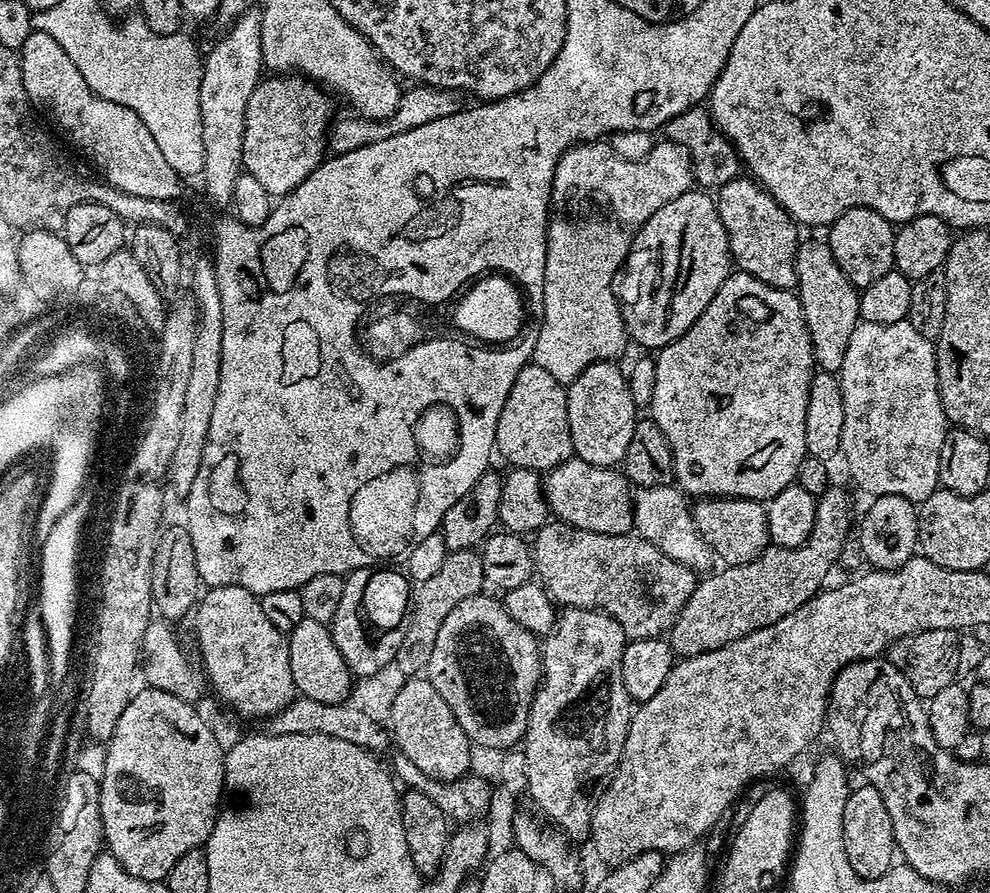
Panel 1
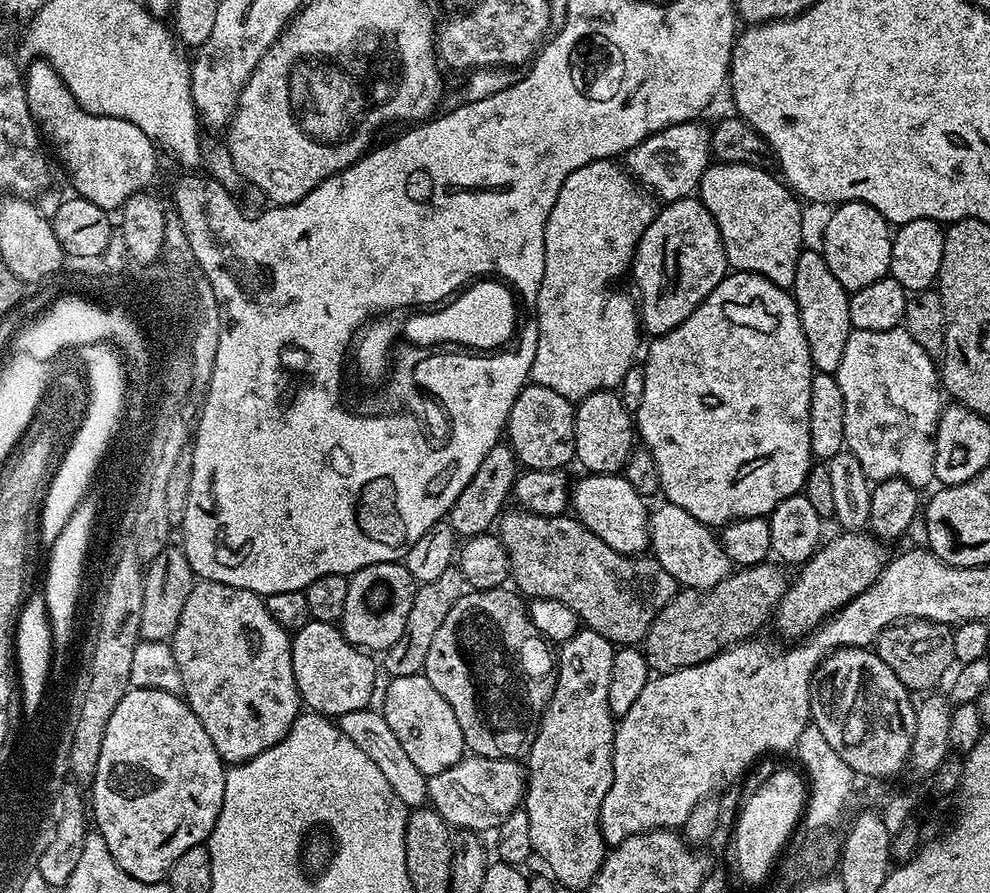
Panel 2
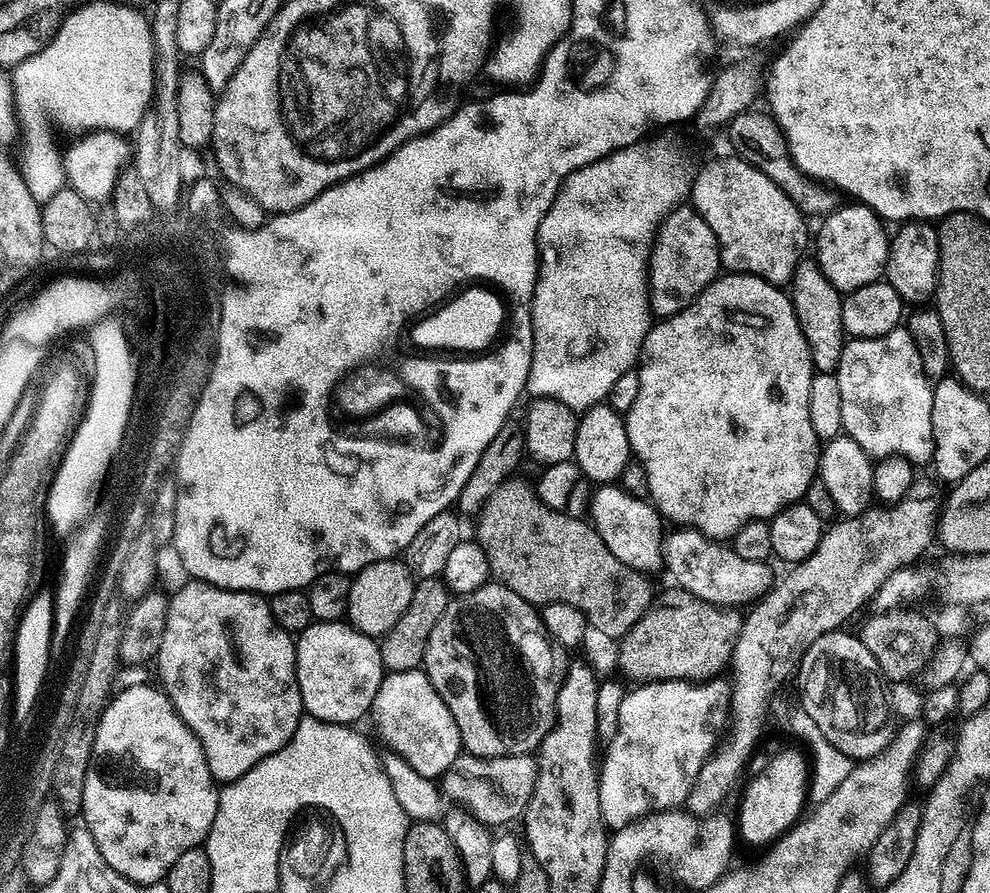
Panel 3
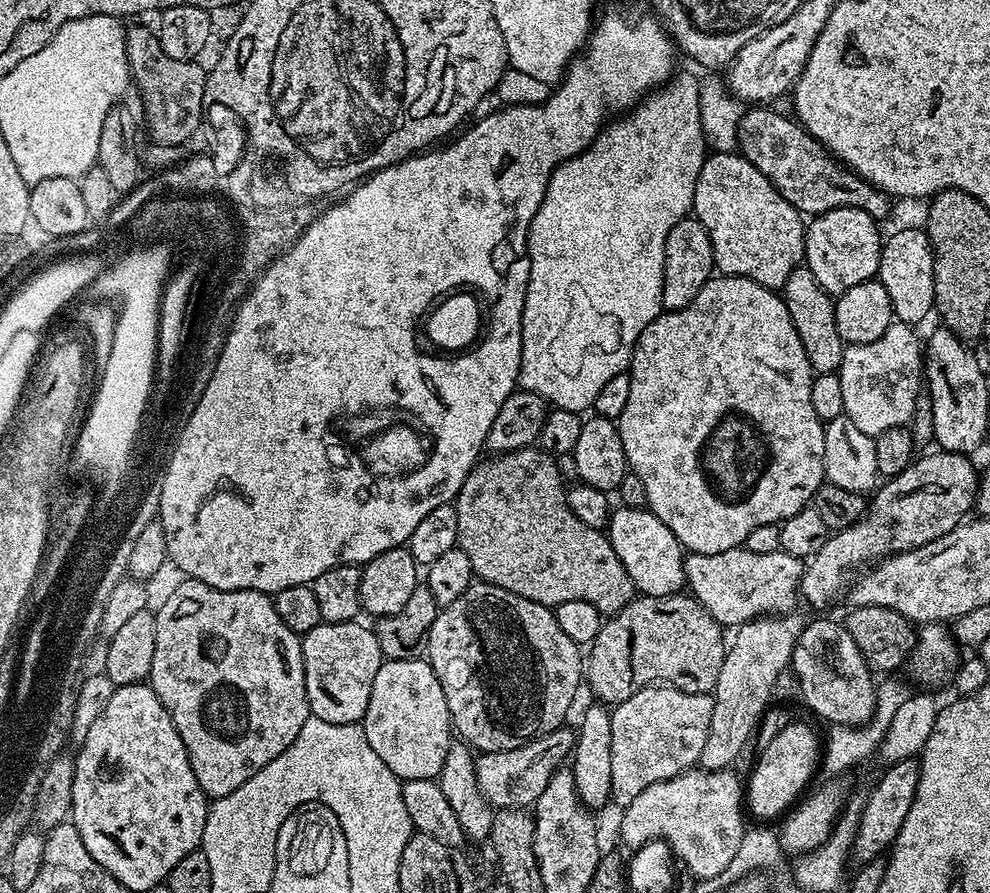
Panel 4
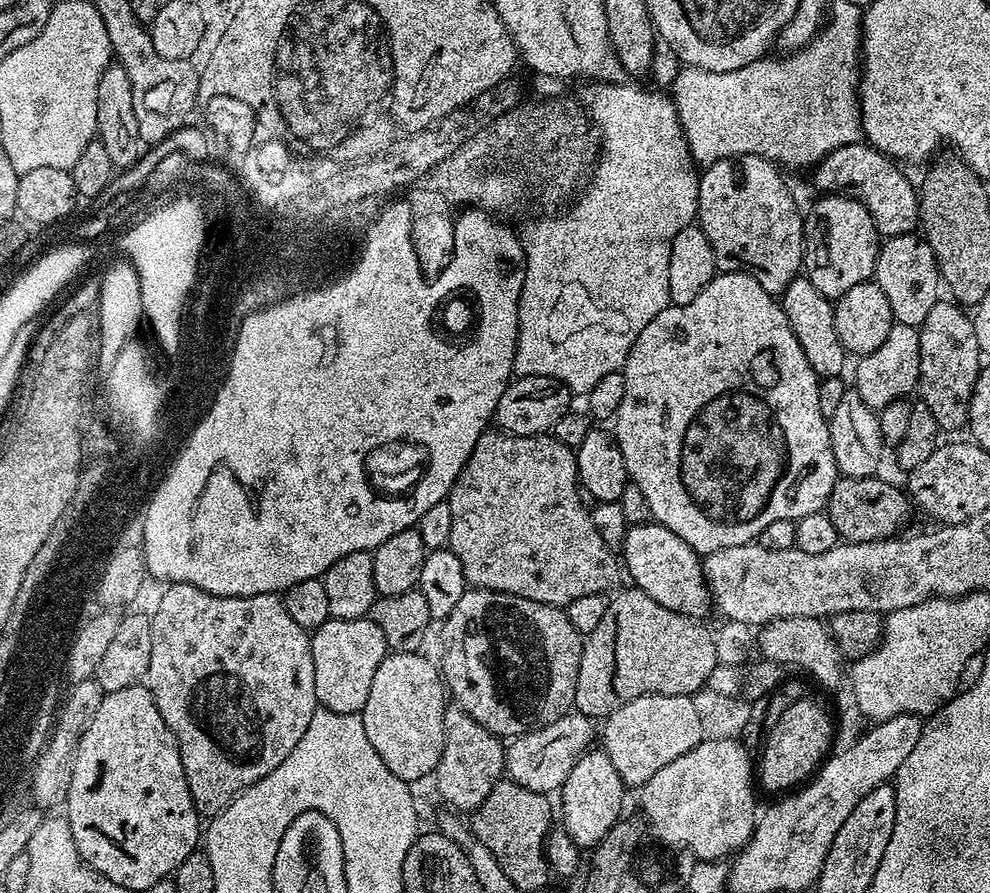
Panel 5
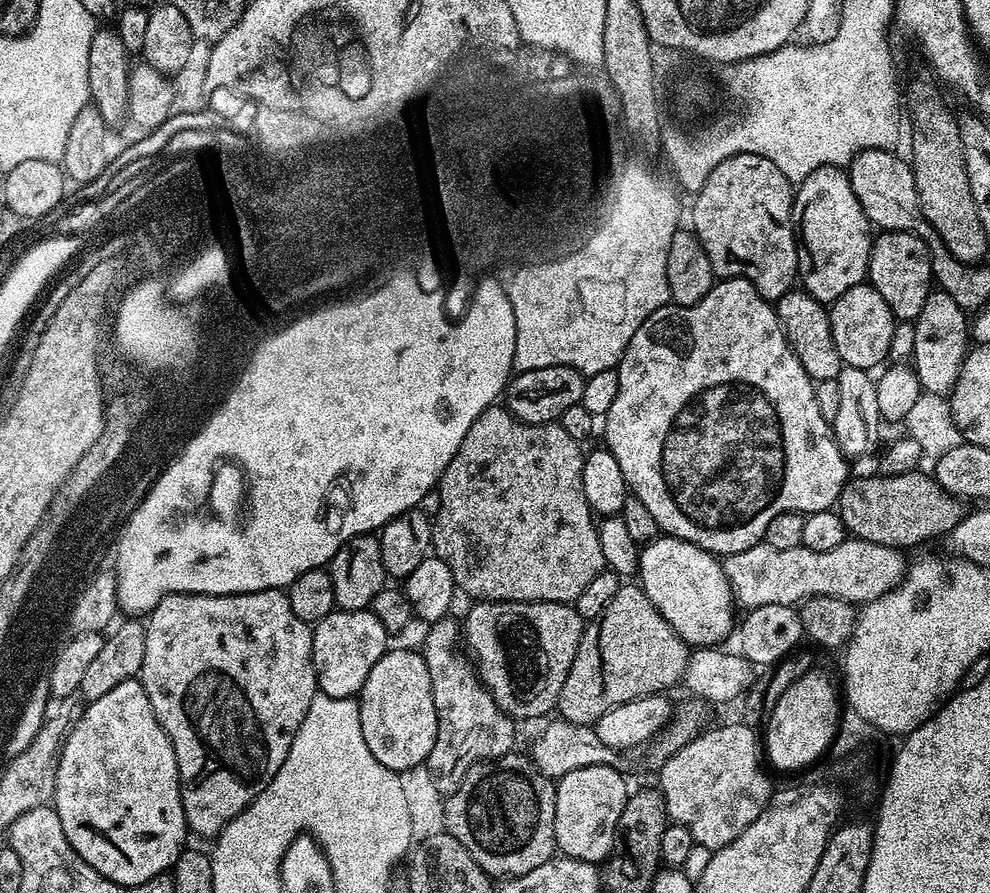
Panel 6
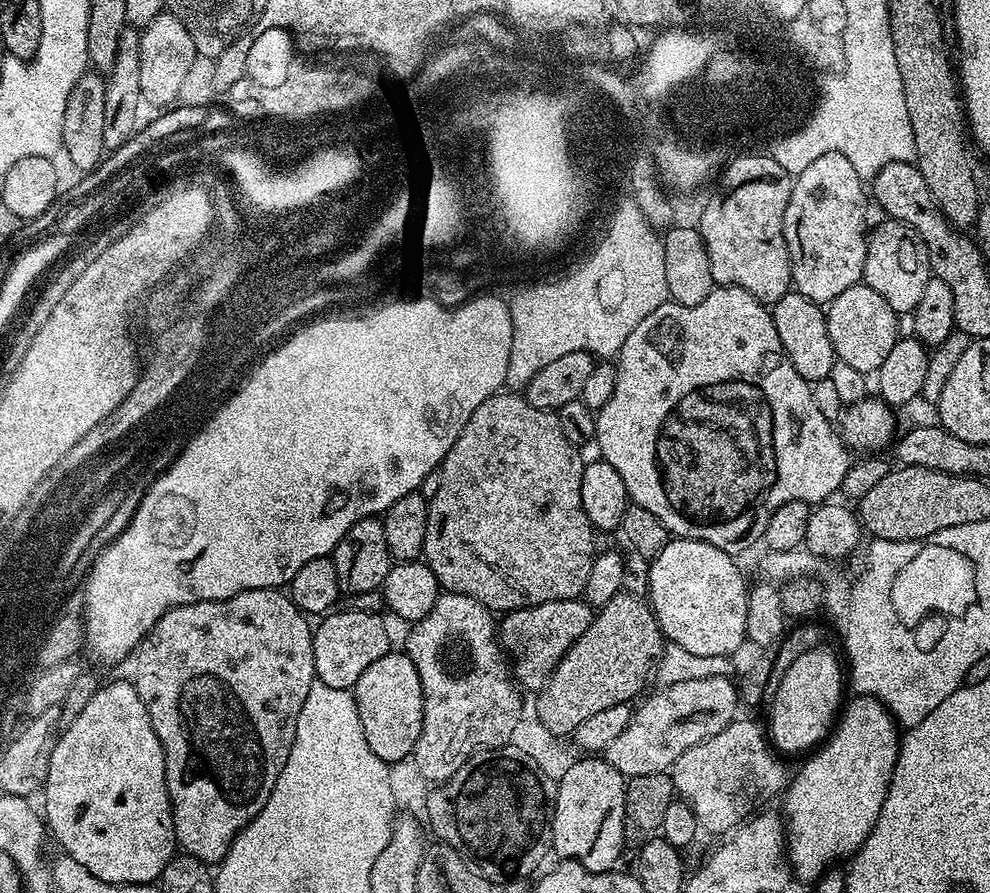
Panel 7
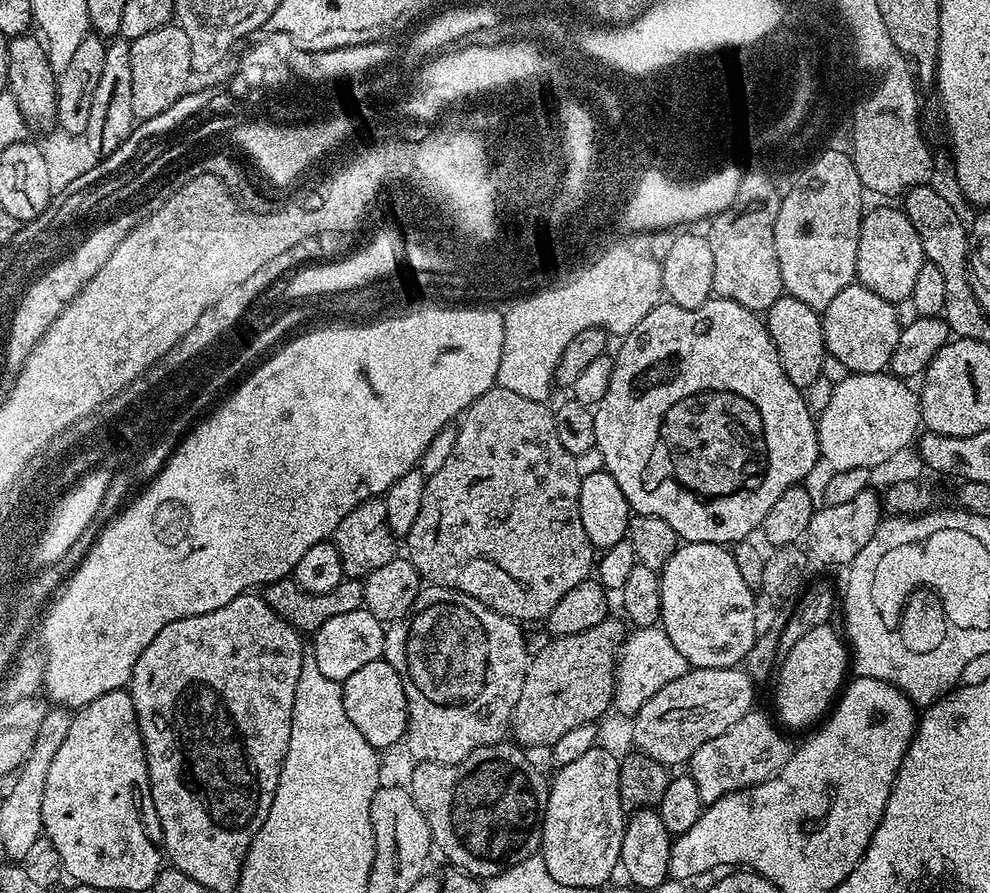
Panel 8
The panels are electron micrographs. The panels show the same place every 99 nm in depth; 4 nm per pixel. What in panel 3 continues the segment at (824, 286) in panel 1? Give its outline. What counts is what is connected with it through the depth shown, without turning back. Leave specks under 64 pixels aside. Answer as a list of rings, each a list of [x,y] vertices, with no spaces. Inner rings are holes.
[[[801,259],[799,266],[794,270],[790,281],[790,299],[794,306],[794,314],[798,318],[798,326],[802,326],[802,334],[810,346],[813,369],[816,372],[835,372],[846,343],[846,333],[842,326],[842,294],[828,281],[826,274],[822,274],[820,265],[815,259]]]

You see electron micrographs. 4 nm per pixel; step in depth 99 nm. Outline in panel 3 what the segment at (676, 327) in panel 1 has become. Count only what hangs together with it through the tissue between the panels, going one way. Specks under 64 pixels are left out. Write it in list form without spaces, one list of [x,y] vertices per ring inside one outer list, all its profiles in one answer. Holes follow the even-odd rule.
[[[691,206],[675,208],[669,216],[664,219],[656,238],[652,241],[652,256],[648,260],[648,303],[652,306],[653,317],[663,318],[678,314],[683,308],[688,308],[706,286],[721,275],[722,265],[720,262],[720,247],[714,238],[714,230],[706,226],[706,222]]]

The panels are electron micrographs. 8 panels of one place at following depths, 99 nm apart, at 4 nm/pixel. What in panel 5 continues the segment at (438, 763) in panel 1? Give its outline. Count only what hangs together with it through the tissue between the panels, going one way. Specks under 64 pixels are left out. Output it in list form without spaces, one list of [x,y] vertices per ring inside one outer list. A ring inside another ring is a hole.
[[[392,652],[385,656],[374,674],[374,682],[370,682],[370,694],[366,697],[364,711],[359,715],[366,726],[366,738],[370,738],[370,746],[378,750],[378,758],[386,762],[390,774],[415,782],[435,773],[444,749],[445,707],[446,685],[439,667],[433,661],[431,664],[420,652]]]

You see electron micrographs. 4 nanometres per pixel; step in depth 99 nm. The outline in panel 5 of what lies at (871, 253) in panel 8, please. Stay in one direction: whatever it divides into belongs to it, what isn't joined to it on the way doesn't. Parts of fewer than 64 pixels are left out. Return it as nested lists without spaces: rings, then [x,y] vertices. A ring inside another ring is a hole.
[[[920,234],[890,236],[881,243],[874,282],[890,302],[893,321],[902,326],[919,328],[922,322],[926,322],[926,314],[930,314],[930,310],[942,296],[942,281],[934,250],[930,250]]]

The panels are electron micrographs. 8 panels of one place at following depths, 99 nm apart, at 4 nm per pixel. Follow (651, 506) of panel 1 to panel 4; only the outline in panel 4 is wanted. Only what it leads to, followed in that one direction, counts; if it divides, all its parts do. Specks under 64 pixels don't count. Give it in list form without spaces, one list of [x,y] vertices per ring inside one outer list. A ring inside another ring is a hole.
[[[743,546],[722,550],[722,554],[685,555],[686,588],[721,626],[739,626],[757,616],[788,614],[793,611],[805,565],[785,552],[754,554]]]

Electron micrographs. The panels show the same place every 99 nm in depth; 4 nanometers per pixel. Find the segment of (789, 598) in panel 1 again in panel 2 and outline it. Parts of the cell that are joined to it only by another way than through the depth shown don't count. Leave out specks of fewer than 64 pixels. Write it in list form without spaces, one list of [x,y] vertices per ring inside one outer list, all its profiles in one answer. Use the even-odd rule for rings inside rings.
[[[776,562],[755,564],[749,568],[740,568],[733,571],[718,586],[713,588],[684,588],[677,591],[676,596],[654,618],[646,637],[646,655],[649,669],[661,672],[676,672],[680,668],[689,668],[695,664],[706,662],[714,658],[719,652],[731,648],[733,644],[739,644],[741,640],[755,637],[756,632],[764,623],[773,619],[778,602],[784,597],[784,591],[788,589],[789,577],[784,577],[785,569]]]

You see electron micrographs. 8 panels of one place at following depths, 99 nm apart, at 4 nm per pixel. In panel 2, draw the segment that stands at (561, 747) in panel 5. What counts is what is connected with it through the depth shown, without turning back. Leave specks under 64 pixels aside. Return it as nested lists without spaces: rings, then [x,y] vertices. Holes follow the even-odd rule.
[[[465,755],[450,770],[442,770],[428,777],[428,804],[435,808],[443,820],[453,829],[467,830],[484,834],[487,828],[499,829],[505,818],[516,808],[521,807],[526,791],[526,772],[519,768],[516,760],[495,760],[485,756]]]

